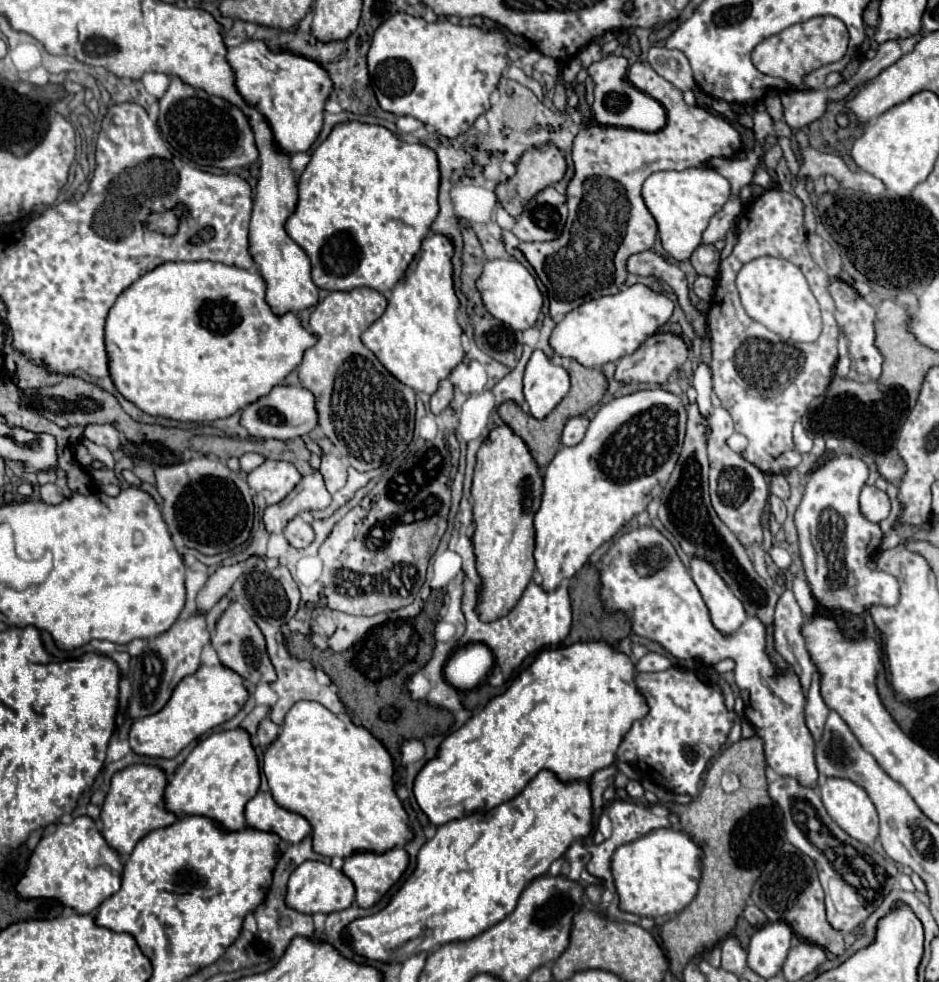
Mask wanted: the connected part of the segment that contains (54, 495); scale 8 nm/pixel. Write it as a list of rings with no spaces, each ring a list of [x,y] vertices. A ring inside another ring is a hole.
[[[56,484],[40,486],[40,496],[42,496],[42,500],[46,504],[60,504],[64,500],[64,496],[62,496],[62,492],[60,492],[60,488]]]

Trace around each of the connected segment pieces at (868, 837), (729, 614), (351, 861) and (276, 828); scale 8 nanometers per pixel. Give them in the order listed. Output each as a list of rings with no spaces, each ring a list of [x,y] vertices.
[[[828,778],[824,786],[820,786],[820,796],[824,802],[824,808],[828,810],[828,814],[832,816],[832,820],[854,840],[872,846],[874,840],[878,838],[878,814],[874,804],[870,802],[870,798],[866,796],[866,792],[856,786],[850,780],[844,778]]]
[[[694,556],[690,558],[690,574],[710,610],[712,624],[724,634],[734,632],[746,620],[746,610],[728,584],[720,578],[714,564]]]
[[[392,848],[382,856],[372,852],[358,852],[344,858],[342,872],[356,886],[356,904],[362,908],[376,906],[386,892],[402,878],[408,868],[408,852]]]
[[[258,792],[246,804],[246,822],[252,828],[276,832],[284,842],[294,844],[304,840],[312,830],[310,822],[304,816],[278,806],[270,792]]]

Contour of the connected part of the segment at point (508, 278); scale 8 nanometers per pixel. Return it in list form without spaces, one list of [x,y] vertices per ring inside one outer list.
[[[488,260],[476,286],[482,292],[482,300],[488,312],[510,328],[526,330],[538,322],[544,306],[544,294],[536,286],[536,280],[528,272],[528,268],[522,266],[518,260]]]

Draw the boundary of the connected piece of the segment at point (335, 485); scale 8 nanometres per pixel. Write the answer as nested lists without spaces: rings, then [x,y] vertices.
[[[332,454],[322,456],[320,472],[324,476],[328,492],[338,492],[346,484],[346,466],[338,456],[332,456]]]

